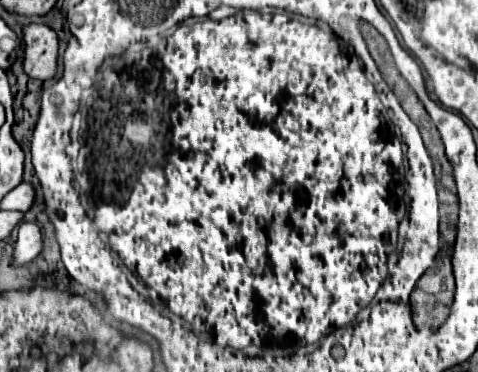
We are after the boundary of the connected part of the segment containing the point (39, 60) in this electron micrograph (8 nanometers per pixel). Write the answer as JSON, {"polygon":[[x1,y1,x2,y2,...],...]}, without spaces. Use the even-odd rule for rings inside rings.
{"polygon":[[30,23,24,27,24,71,48,81,58,69,58,35,54,29]]}

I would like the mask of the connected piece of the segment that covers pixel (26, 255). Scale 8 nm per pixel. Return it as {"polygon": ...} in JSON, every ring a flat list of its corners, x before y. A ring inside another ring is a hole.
{"polygon":[[20,223,20,235,14,245,14,263,30,263,42,253,42,233,36,223]]}

